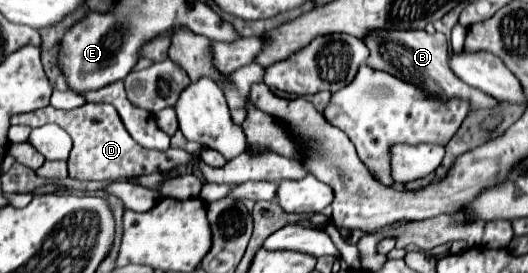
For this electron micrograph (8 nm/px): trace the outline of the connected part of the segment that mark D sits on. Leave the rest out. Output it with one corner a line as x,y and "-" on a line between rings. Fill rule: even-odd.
86,103
84,107
62,111
54,109
52,105
16,115
16,125
28,125
28,127
42,127
46,123
60,125
70,137
72,137
72,153
68,157
68,177
80,179
80,181
122,181
130,179
134,175
148,175
154,171
168,171
174,167
180,167
192,159
190,153
182,149
168,149
168,151
152,151
138,147
134,139
130,139
128,131
122,127
122,121
112,105
94,105

